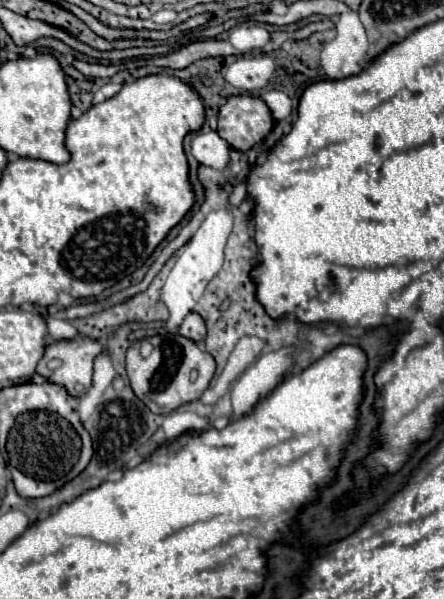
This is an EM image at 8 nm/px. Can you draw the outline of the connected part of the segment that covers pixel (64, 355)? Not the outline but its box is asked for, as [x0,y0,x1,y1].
[36,335,102,397]

